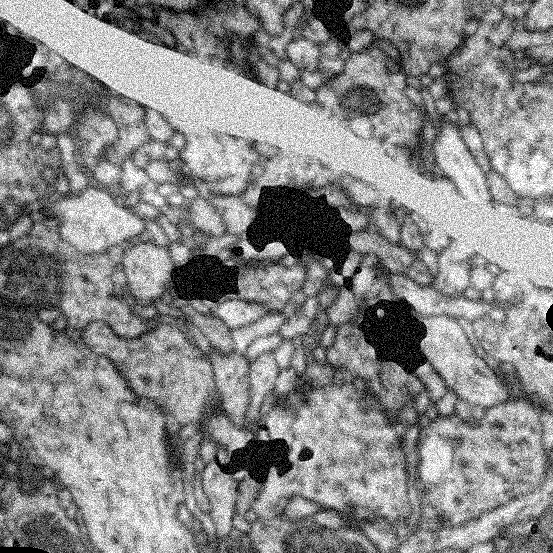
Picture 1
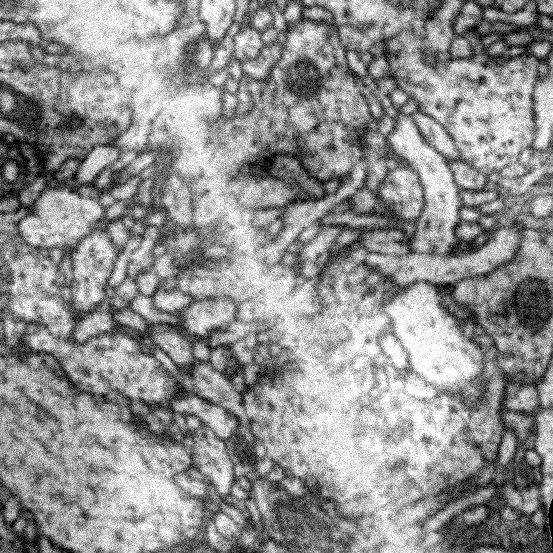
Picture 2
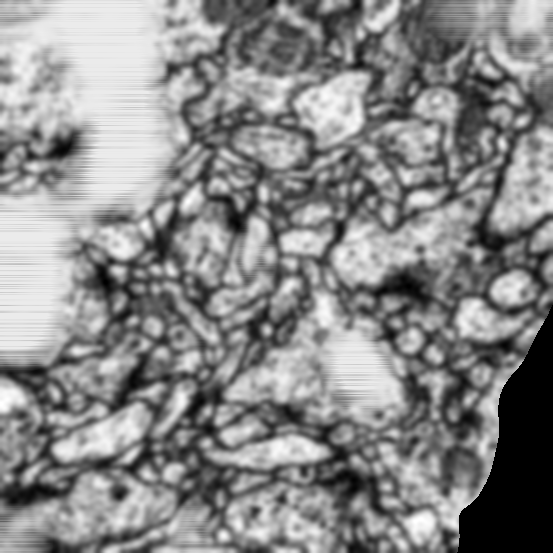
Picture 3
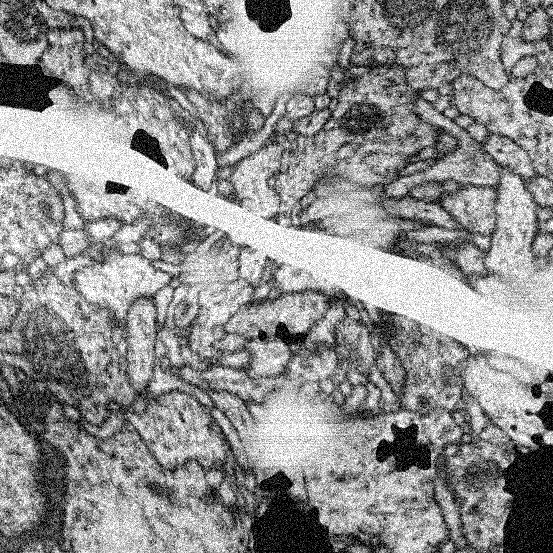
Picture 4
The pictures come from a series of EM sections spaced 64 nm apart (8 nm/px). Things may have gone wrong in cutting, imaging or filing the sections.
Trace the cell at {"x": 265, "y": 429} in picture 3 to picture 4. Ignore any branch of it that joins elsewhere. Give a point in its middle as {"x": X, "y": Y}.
{"x": 474, "y": 206}

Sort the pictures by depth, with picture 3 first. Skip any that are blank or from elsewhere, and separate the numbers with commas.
3, 1, 2, 4

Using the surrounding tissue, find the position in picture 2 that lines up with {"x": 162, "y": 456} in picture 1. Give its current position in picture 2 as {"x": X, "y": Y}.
{"x": 135, "y": 435}

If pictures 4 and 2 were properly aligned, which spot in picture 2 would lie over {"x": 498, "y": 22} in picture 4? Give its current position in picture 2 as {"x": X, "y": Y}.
{"x": 436, "y": 1}

